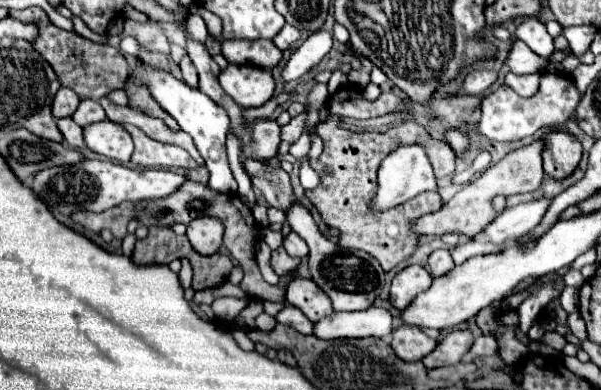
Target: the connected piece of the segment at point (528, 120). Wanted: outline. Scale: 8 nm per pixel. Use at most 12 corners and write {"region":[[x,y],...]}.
{"region":[[541,73],[533,97],[501,85],[481,101],[479,133],[531,137],[565,123],[579,89],[567,73]]}

